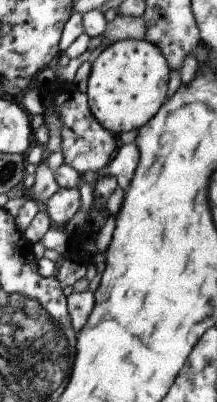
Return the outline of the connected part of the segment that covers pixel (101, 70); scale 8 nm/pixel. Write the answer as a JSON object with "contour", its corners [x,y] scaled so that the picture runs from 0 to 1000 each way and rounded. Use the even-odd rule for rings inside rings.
{"contour":[[[668,97],[530,102],[424,154],[406,197],[406,256],[447,303],[525,336],[631,323],[677,308],[774,246],[793,179],[724,112]]]}

